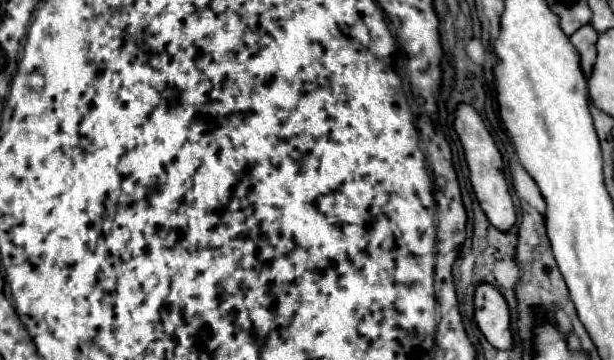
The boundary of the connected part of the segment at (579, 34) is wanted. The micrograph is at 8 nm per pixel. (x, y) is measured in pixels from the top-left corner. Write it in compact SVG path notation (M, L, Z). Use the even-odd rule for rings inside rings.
M591 24L581 26L575 34L571 34L571 44L577 48L581 56L581 68L589 76L593 64L595 64L595 42L597 42L597 32L591 28Z

